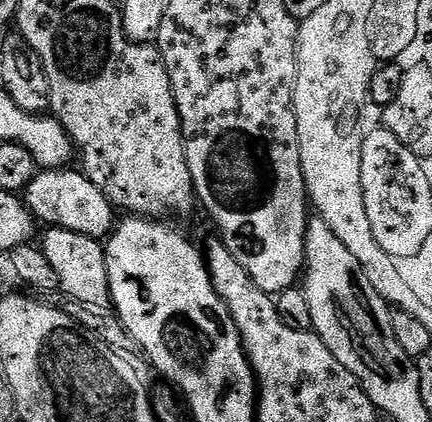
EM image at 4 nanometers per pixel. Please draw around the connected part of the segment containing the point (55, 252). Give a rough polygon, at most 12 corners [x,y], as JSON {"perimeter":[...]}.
{"perimeter":[[47,227],[61,295],[113,313],[103,241]]}

